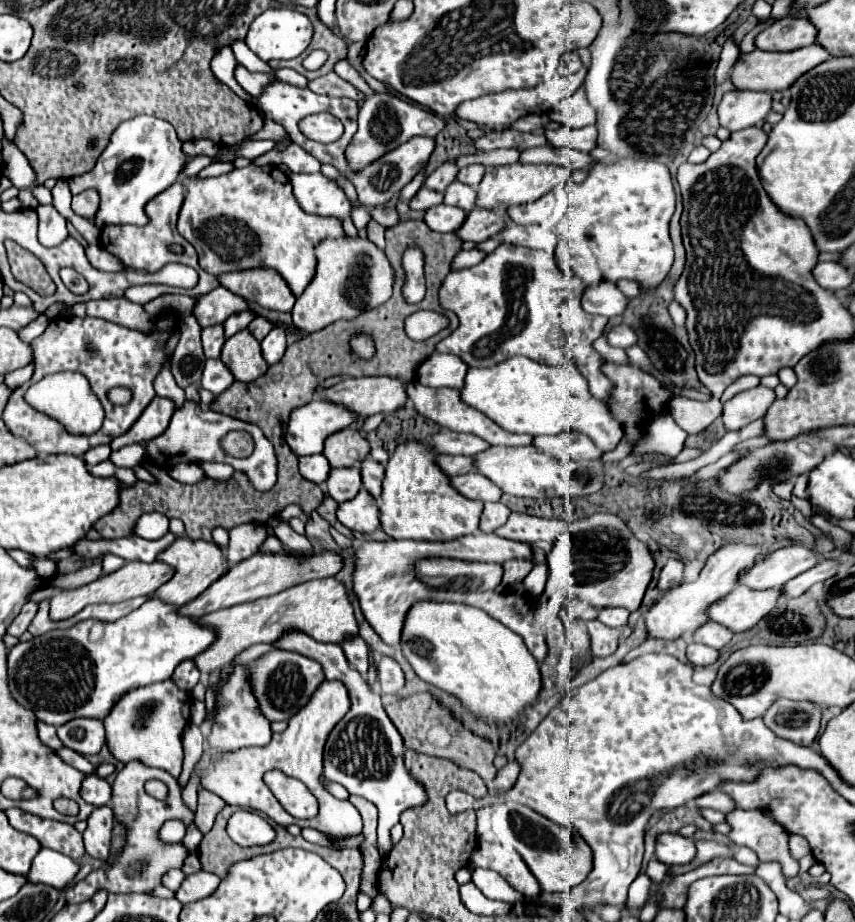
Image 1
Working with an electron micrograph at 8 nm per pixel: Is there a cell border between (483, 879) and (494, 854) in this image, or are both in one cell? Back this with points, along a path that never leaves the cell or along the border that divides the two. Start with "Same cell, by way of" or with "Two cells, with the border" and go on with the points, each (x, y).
Two cells, with the border (473, 868), (482, 868), (496, 872), (507, 881), (509, 886), (520, 892), (525, 899)

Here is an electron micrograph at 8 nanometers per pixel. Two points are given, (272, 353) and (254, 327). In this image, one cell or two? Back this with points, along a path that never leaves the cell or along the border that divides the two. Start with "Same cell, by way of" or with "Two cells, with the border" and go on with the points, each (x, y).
Two cells, with the border (260, 343), (265, 339), (265, 336), (267, 336), (267, 334), (269, 334), (269, 332), (274, 327)

